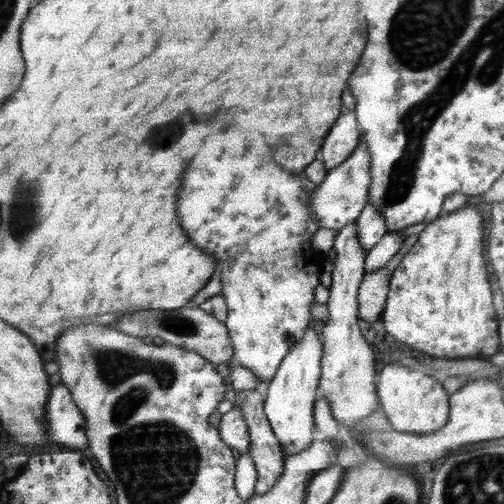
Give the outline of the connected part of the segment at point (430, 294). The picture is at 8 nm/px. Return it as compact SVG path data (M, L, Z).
M474 205L441 214L426 223L418 241L392 271L388 296L381 312L386 333L423 354L442 359L487 359L501 351L499 323L484 261L484 219Z

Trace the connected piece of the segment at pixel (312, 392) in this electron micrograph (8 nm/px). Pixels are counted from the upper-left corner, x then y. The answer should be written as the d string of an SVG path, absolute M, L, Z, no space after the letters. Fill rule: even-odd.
M311 327L306 328L301 340L284 356L276 375L268 383L268 394L264 400L264 413L286 455L298 453L312 441L314 427L314 400L318 391L321 374L321 356L323 345L321 338Z

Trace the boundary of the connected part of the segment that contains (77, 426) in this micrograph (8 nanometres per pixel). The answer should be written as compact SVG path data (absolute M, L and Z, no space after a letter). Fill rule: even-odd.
M60 384L50 387L43 410L50 443L62 444L72 450L88 448L86 420L75 406L66 386Z

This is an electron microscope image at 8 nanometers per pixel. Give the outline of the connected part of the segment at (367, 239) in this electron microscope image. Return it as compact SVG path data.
M366 204L355 222L356 238L366 253L370 252L370 249L382 238L382 235L389 232L382 214L372 204Z

